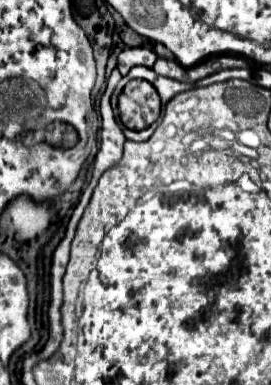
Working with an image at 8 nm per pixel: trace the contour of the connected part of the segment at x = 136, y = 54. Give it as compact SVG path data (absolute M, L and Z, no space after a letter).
M125 48L121 54L119 54L119 62L117 62L117 68L119 72L125 76L133 66L153 66L157 60L157 54L149 48Z

